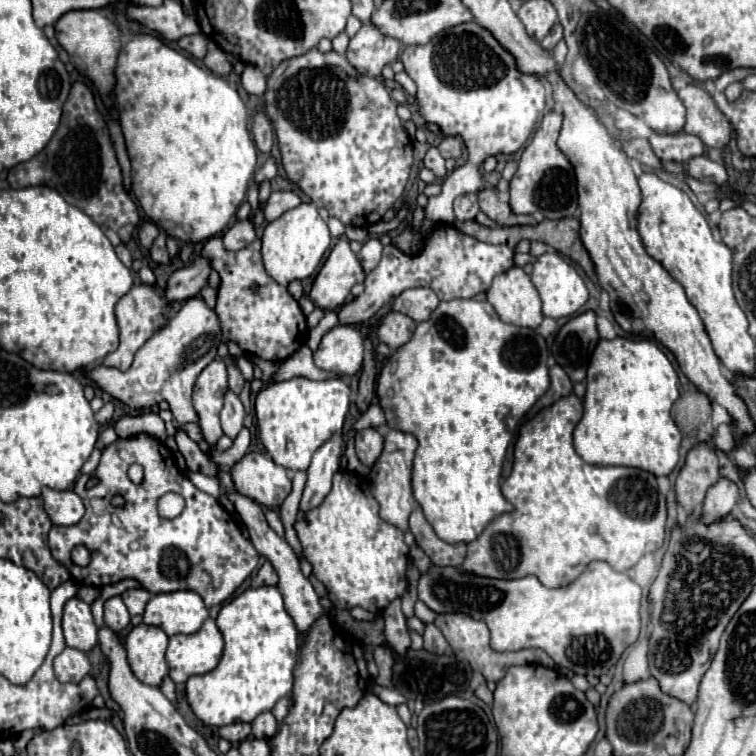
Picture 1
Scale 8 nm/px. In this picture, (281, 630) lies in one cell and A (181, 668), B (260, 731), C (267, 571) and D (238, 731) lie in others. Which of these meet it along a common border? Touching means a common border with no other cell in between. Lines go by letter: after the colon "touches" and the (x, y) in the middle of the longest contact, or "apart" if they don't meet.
A: touches (219, 658)
B: touches (258, 715)
C: touches (261, 585)
D: touches (233, 723)

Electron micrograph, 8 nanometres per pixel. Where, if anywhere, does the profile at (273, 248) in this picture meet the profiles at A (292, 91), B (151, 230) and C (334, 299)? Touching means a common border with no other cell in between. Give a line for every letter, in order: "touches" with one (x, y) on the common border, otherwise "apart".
A: touches (312, 203)
B: apart
C: touches (323, 259)

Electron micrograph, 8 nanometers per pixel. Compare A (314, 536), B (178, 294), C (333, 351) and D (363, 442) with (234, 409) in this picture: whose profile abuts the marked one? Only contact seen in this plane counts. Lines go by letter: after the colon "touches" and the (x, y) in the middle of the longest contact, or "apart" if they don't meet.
A: apart
B: apart
C: apart
D: apart

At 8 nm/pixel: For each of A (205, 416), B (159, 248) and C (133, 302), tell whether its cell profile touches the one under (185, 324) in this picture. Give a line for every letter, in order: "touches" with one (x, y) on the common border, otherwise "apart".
A: touches (193, 404)
B: apart
C: touches (139, 348)

